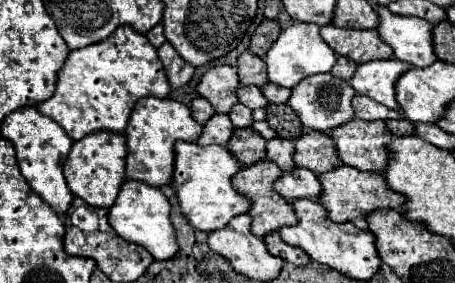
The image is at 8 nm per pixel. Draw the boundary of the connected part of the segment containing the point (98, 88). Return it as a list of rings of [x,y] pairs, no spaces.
[[[123,25],[107,39],[93,43],[91,47],[71,51],[59,71],[55,95],[39,103],[37,109],[57,121],[73,141],[79,141],[95,131],[123,133],[139,99],[149,95],[165,99],[169,91],[171,85],[163,63],[157,57],[157,49],[143,33],[137,33],[131,25]]]

